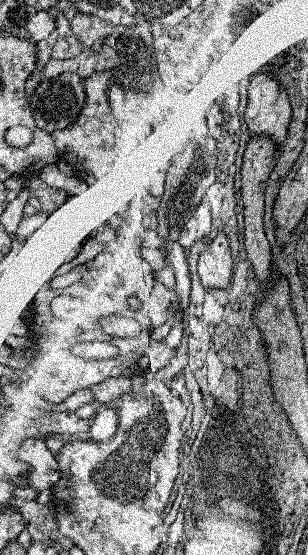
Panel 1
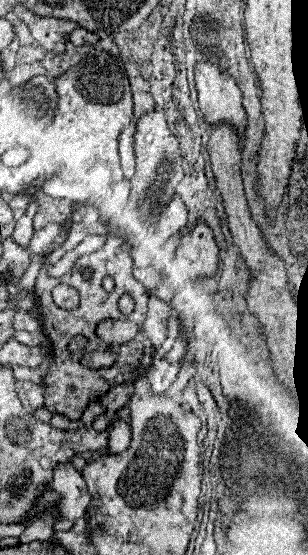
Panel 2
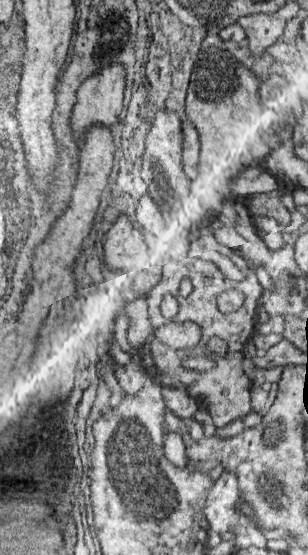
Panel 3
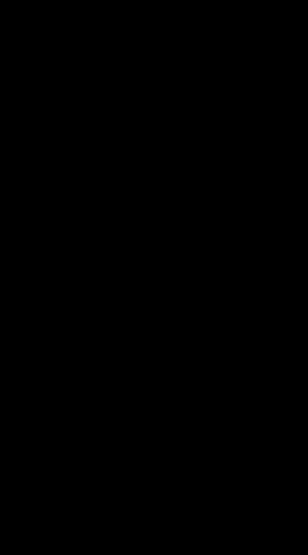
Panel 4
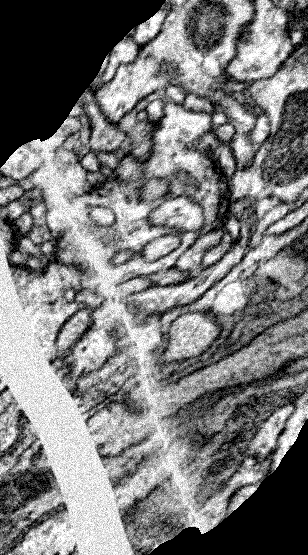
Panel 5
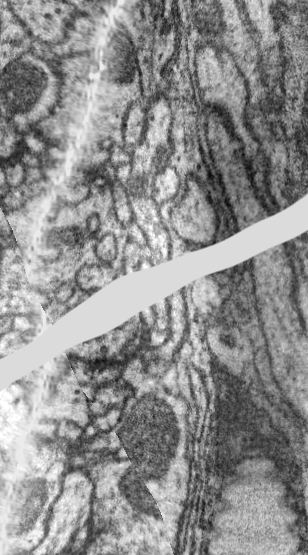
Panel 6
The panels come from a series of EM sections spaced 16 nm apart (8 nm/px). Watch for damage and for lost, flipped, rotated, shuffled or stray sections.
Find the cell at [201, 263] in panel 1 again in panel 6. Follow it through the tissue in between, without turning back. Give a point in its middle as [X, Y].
[194, 220]

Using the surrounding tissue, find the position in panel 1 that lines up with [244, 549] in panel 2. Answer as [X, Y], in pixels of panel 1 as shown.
[209, 542]

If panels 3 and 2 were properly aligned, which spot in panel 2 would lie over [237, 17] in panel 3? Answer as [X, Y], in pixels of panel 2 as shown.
[78, 21]

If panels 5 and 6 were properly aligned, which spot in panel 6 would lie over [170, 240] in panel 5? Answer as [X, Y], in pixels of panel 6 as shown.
[106, 255]

